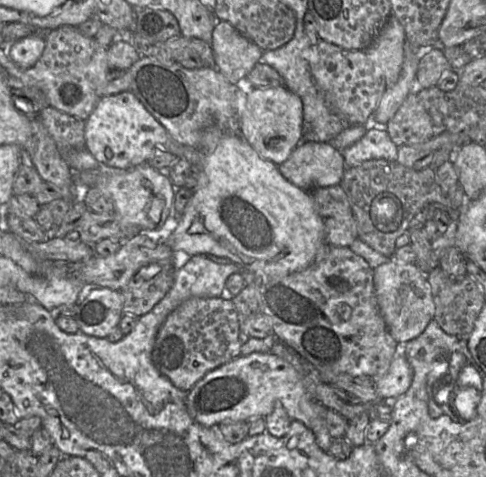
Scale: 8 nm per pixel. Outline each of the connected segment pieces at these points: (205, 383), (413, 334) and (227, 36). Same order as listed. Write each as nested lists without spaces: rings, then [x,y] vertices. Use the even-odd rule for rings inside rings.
[[[271,352],[239,355],[205,374],[187,391],[186,396],[190,416],[204,427],[265,418],[276,405],[281,405],[292,420],[300,421],[309,428],[318,446],[328,453],[333,439],[325,421],[325,413],[329,409],[314,398],[293,365]]]
[[[391,258],[373,270],[373,282],[380,313],[393,339],[405,344],[423,333],[435,314],[427,274],[416,263],[397,262]]]
[[[217,20],[210,43],[215,67],[232,84],[242,84],[263,51],[230,23]]]

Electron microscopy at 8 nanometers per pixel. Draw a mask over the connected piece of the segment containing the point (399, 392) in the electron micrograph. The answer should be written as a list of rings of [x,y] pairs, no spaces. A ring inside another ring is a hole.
[[[403,346],[402,351],[393,357],[387,373],[372,379],[379,397],[387,405],[393,406],[393,402],[406,393],[412,382],[412,369],[403,354]]]

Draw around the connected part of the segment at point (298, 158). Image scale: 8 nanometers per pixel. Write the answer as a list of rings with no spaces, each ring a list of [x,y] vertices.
[[[301,142],[289,158],[278,165],[280,173],[293,185],[305,191],[340,184],[346,169],[340,151],[329,142]]]

